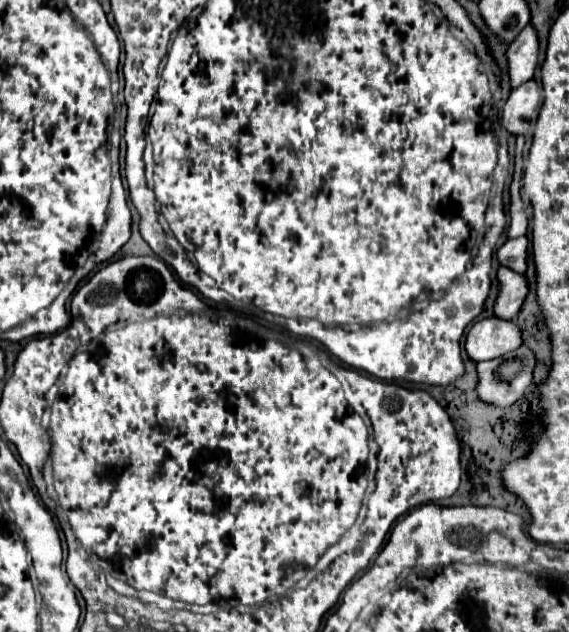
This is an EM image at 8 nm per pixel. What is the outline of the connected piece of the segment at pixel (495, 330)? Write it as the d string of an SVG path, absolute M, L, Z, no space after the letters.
M485 318L471 326L465 338L465 352L473 362L493 360L521 346L521 332L511 320Z

